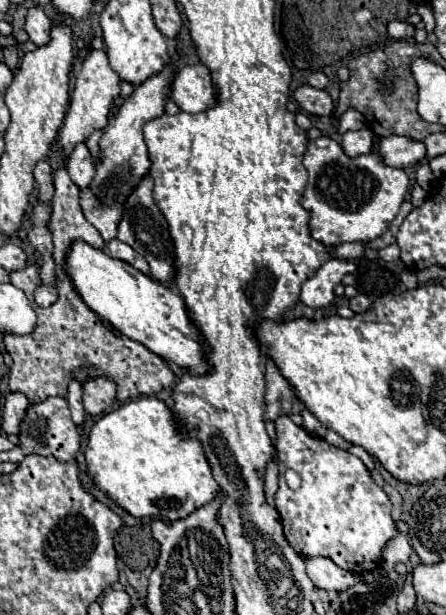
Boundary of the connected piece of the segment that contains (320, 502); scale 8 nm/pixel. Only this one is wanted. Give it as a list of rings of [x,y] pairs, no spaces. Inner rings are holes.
[[[289,416],[275,420],[277,428],[277,452],[279,452],[279,490],[275,494],[275,504],[281,514],[281,524],[285,530],[287,542],[297,554],[307,556],[329,556],[337,566],[363,574],[381,566],[381,552],[385,544],[397,536],[397,524],[391,518],[391,500],[387,494],[373,482],[367,466],[347,450],[327,444],[317,434],[307,432],[305,428],[291,422]],[[285,470],[295,470],[301,476],[301,486],[291,490],[285,482]]]

